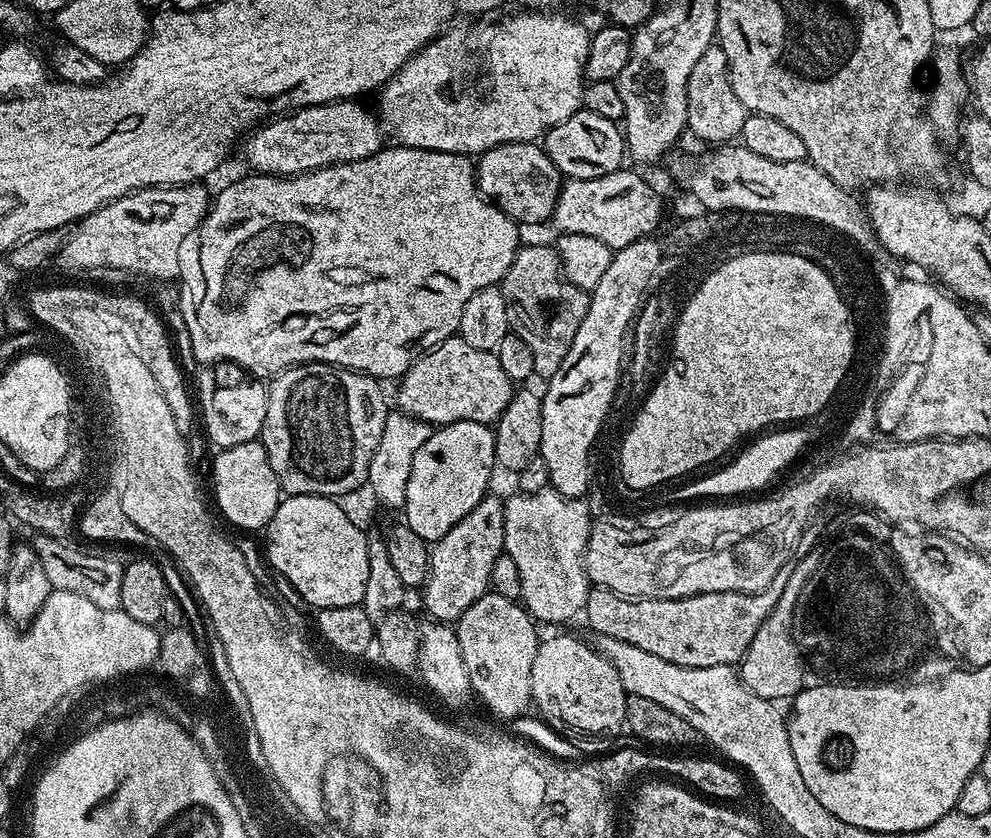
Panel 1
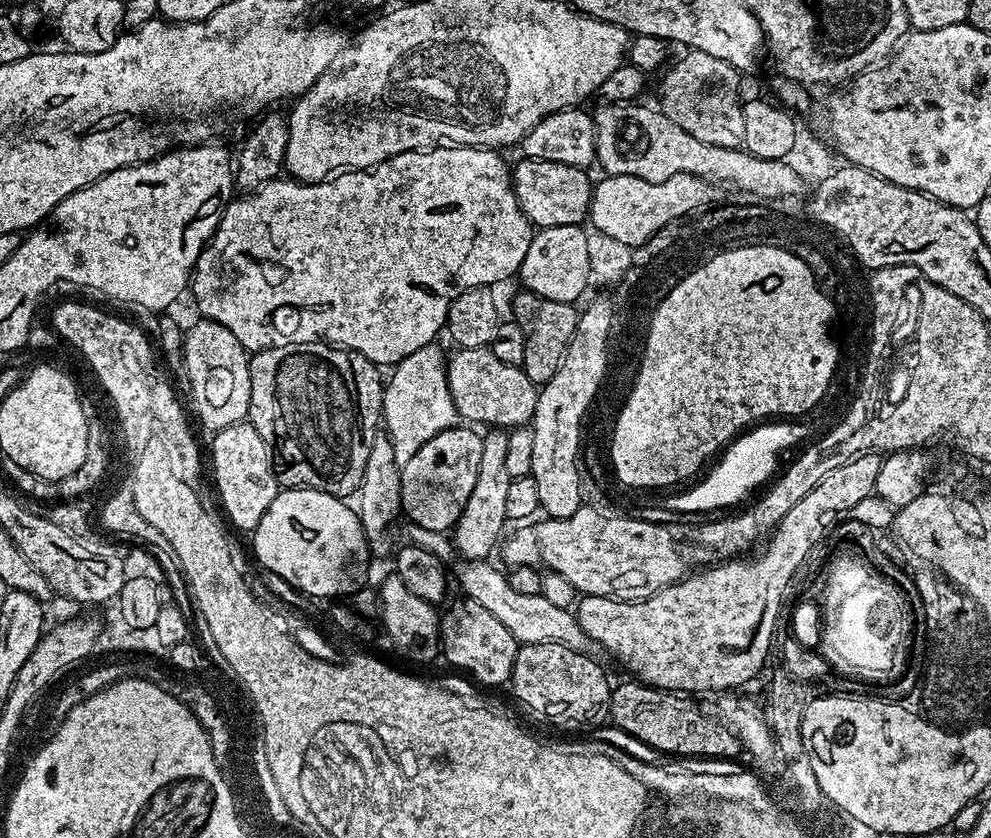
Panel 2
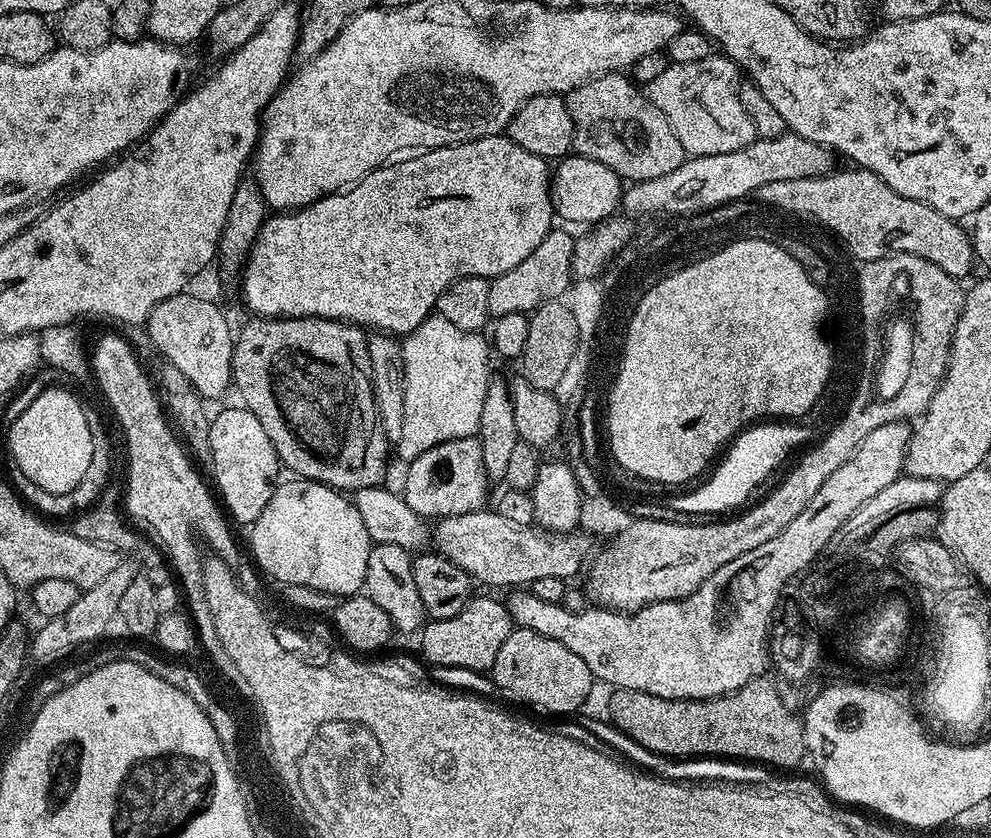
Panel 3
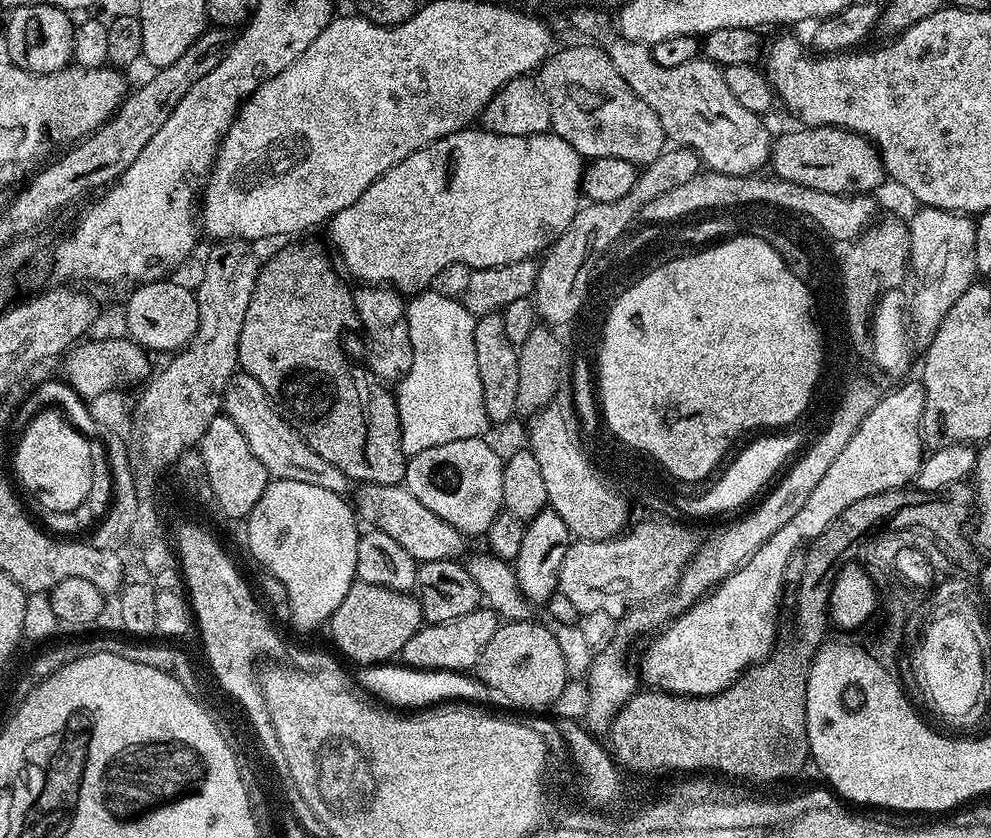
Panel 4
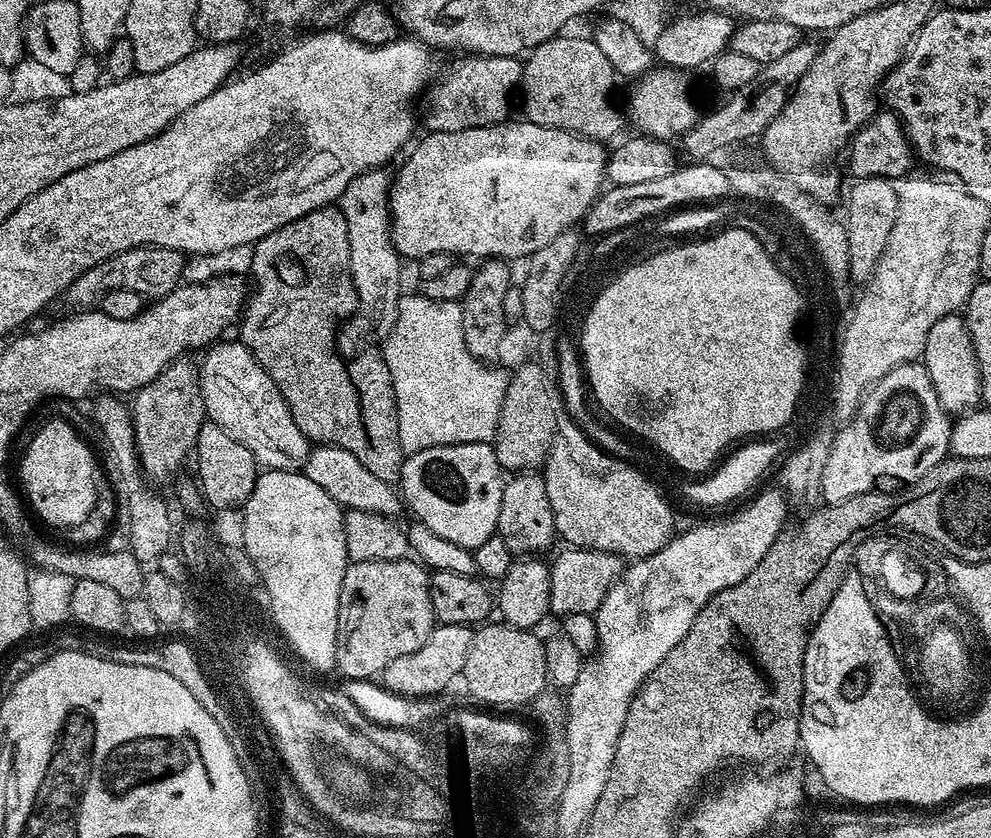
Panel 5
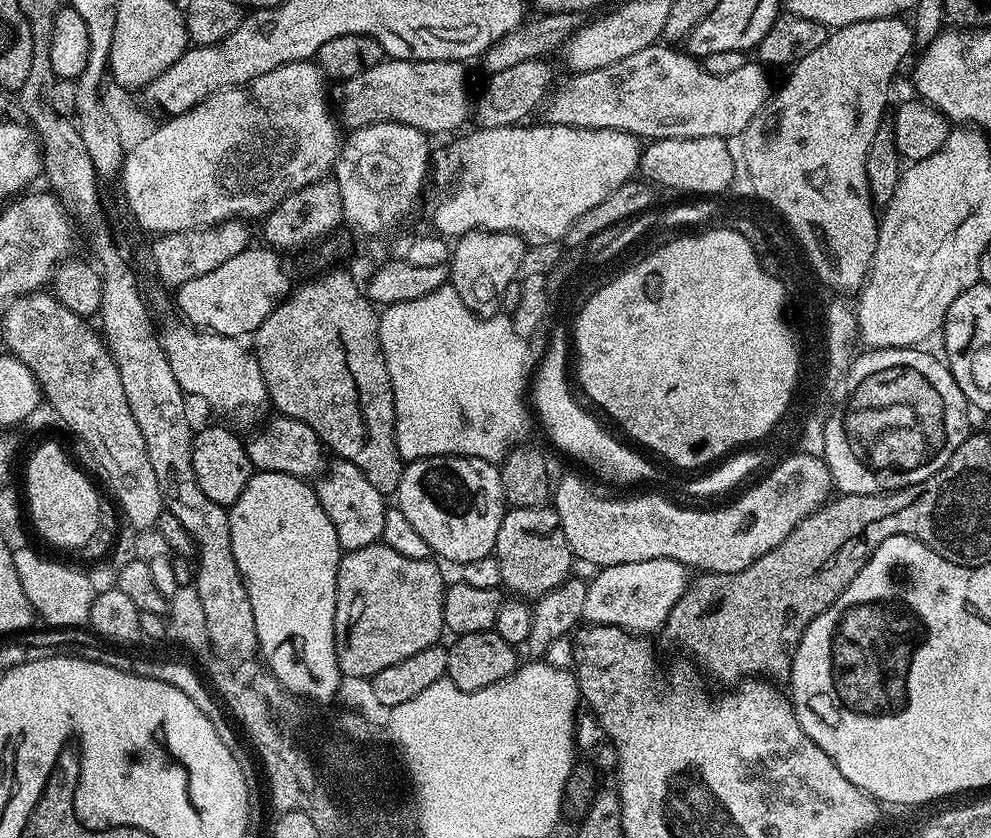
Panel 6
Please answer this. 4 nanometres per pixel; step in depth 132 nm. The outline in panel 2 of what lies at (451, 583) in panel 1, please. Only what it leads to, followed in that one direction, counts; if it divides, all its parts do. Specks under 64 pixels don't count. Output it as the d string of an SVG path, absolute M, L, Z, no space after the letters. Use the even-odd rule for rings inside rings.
M488 430L483 433L483 438L482 458L478 462L478 482L474 482L474 490L470 490L470 498L466 498L466 506L456 519L454 529L455 551L465 560L488 560L492 556L492 547L505 535L504 524L508 520L506 497L513 477L506 471L508 432Z

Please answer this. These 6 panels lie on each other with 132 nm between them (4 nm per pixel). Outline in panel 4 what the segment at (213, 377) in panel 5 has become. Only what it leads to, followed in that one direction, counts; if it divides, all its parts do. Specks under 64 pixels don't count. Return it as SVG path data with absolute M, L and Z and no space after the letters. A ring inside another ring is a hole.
M245 372L237 373L233 377L223 400L225 415L246 435L254 456L266 466L271 479L305 482L332 493L349 495L354 486L353 481L310 447L299 431L286 418L285 421L275 407L277 405L262 384Z

